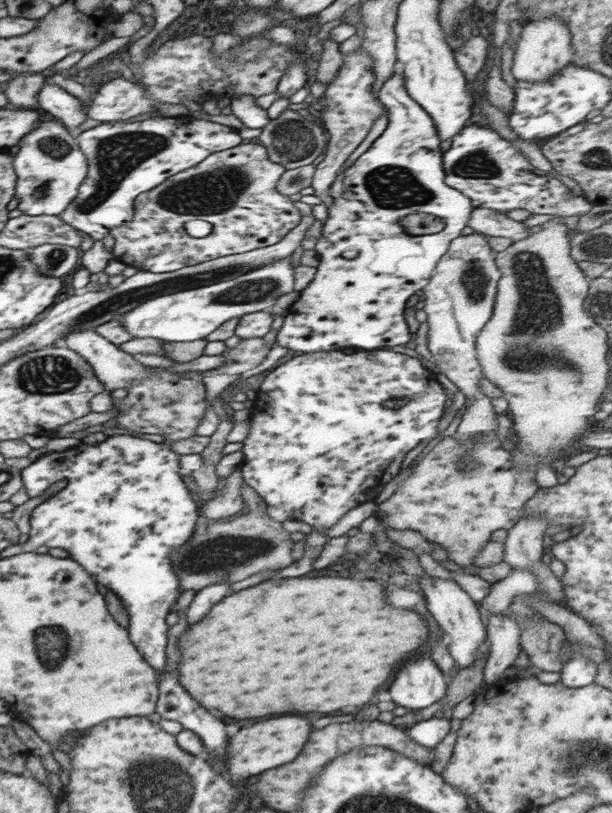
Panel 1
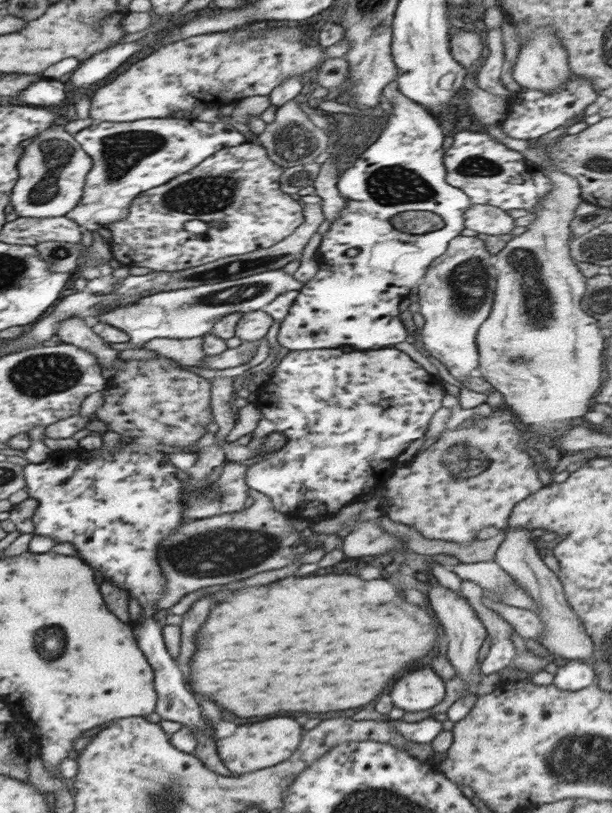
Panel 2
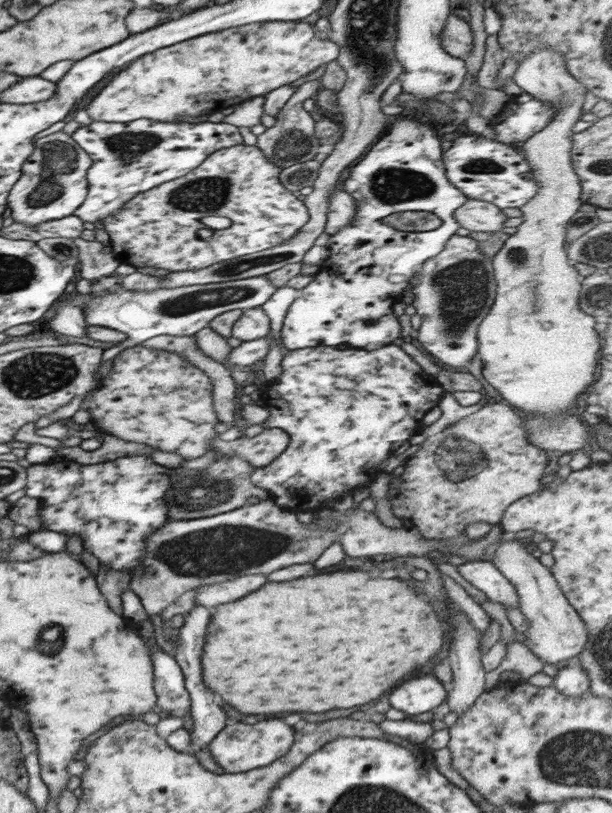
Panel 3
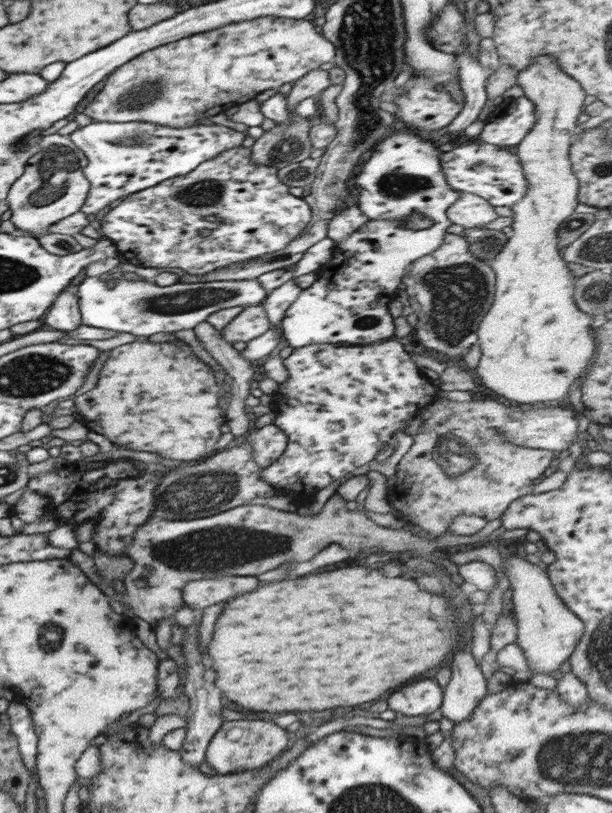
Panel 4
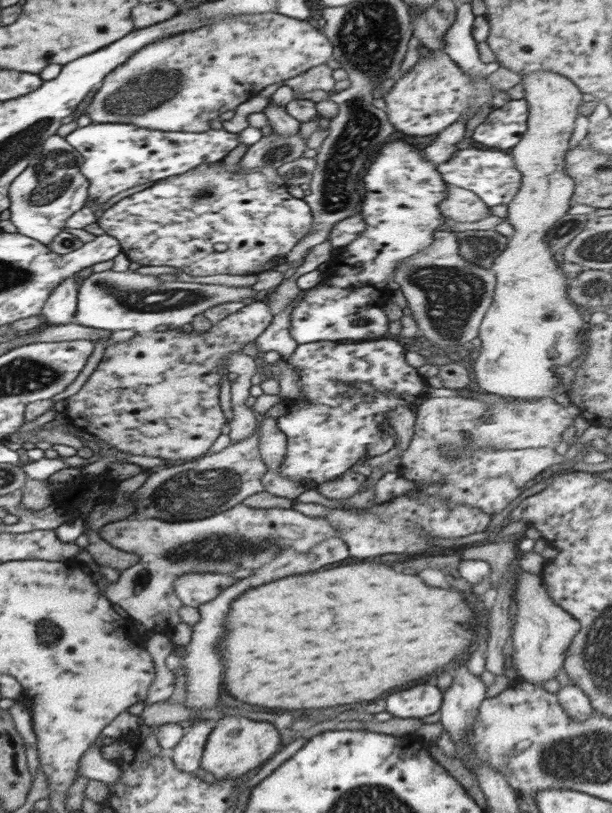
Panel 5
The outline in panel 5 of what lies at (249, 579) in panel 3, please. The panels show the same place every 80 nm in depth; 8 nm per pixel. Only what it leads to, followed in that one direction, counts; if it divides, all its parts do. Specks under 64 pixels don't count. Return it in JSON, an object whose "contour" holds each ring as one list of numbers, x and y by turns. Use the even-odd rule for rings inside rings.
{"contour":[[187,572,175,580,174,590,184,605,198,607,214,600,219,592,238,581,239,578,227,574]]}

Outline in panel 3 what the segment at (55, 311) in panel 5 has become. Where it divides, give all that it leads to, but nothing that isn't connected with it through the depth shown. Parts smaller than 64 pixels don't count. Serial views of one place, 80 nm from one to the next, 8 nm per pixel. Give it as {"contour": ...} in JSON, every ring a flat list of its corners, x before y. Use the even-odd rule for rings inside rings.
{"contour":[[60,302,64,306,54,307,56,315,45,326,53,334,64,334,64,336,76,336,76,338,86,338,87,322,84,310,76,307,73,302]]}

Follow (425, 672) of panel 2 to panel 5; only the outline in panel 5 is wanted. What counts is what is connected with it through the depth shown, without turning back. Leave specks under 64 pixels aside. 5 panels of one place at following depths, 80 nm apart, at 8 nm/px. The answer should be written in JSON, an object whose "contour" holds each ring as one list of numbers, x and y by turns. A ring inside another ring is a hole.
{"contour":[[418,684,414,688,388,696,386,710,394,717,422,720,440,711,442,701,443,692,439,688,430,684]]}

